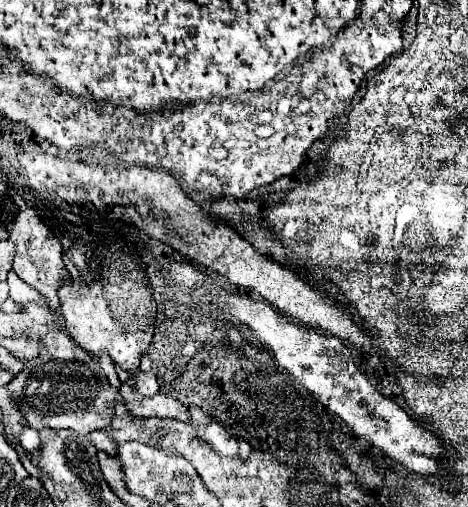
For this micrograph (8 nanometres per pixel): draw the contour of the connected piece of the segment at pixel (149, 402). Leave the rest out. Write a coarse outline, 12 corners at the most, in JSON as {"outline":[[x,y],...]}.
{"outline":[[122,385],[124,407],[132,417],[176,419],[188,423],[198,435],[190,419],[188,407],[168,407],[168,397],[138,397],[130,385]]}

